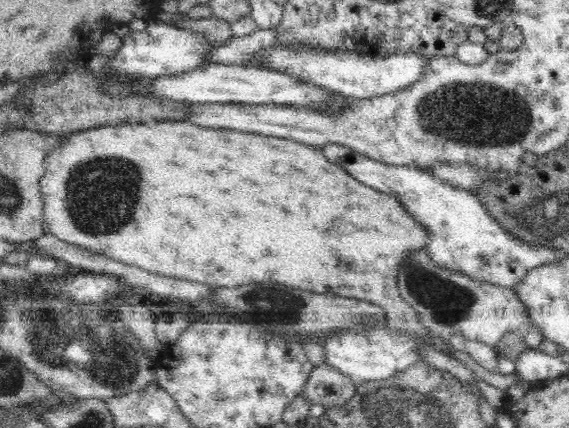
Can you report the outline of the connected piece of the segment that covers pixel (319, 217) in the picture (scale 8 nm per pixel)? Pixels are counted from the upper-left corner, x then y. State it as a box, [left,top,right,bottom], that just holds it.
[39,120,534,393]

